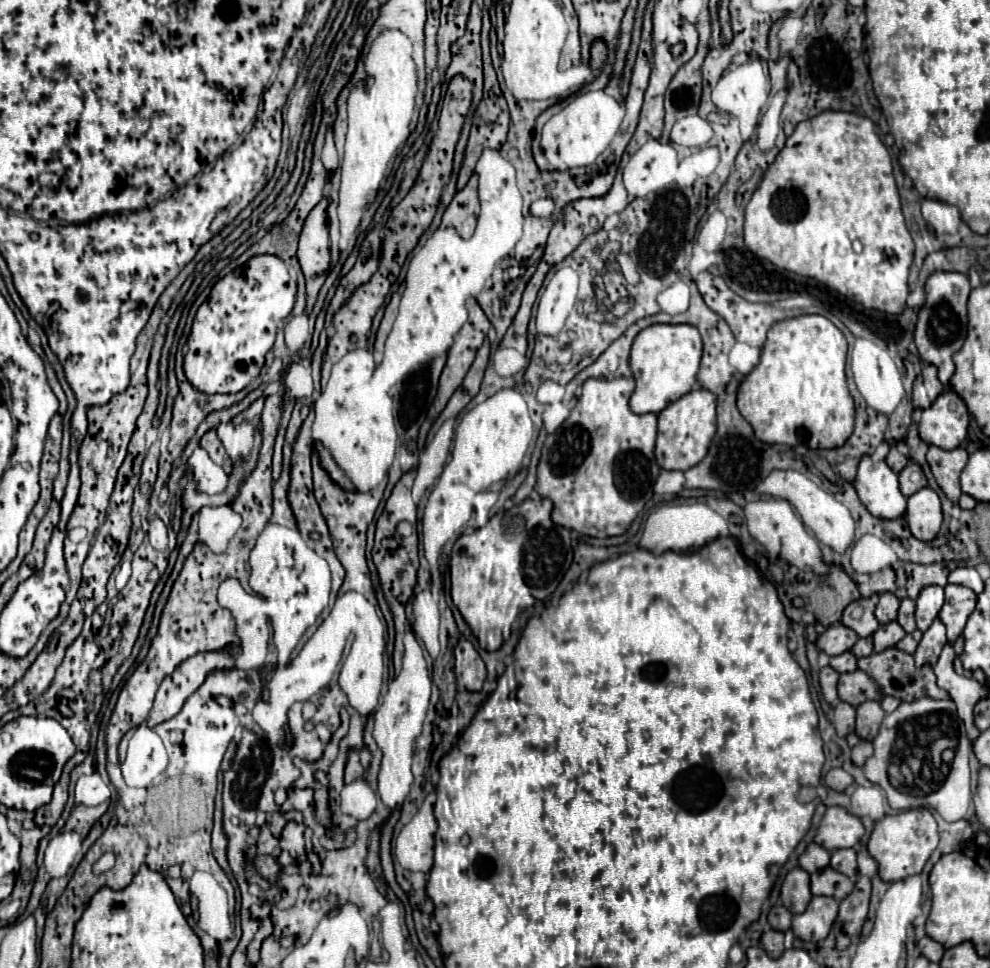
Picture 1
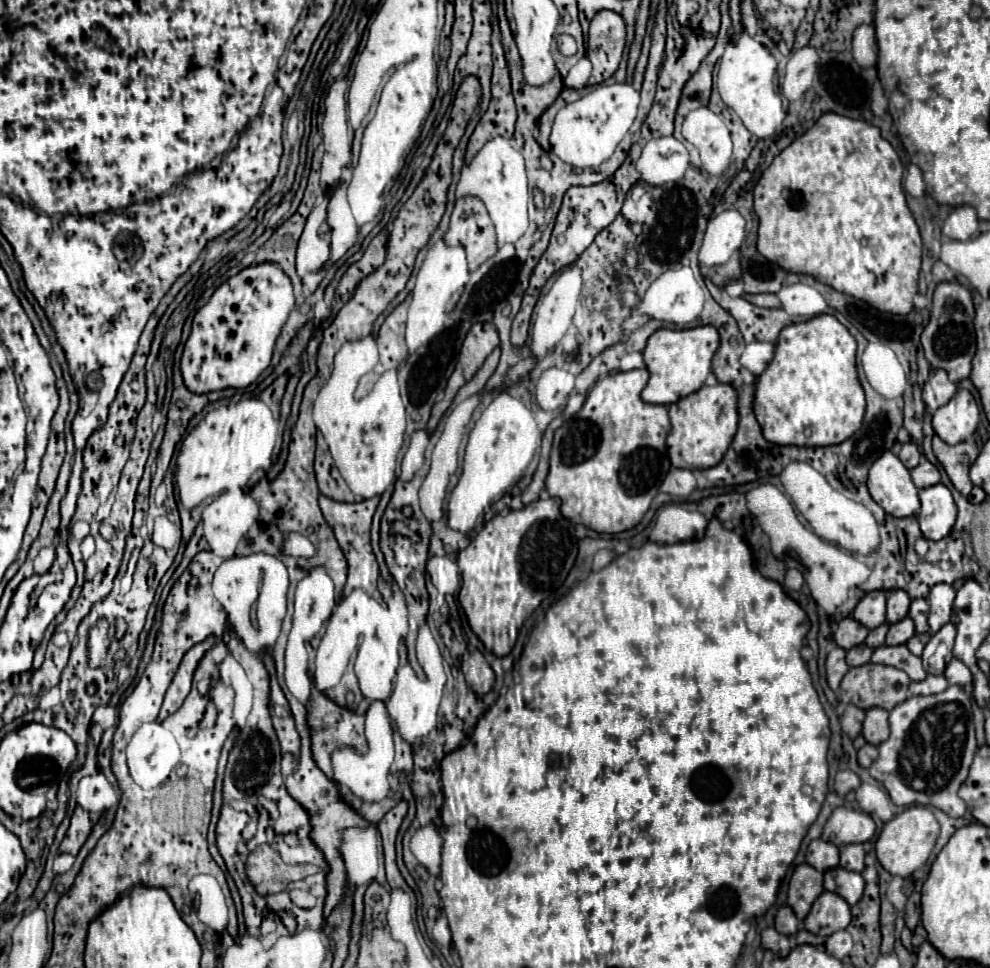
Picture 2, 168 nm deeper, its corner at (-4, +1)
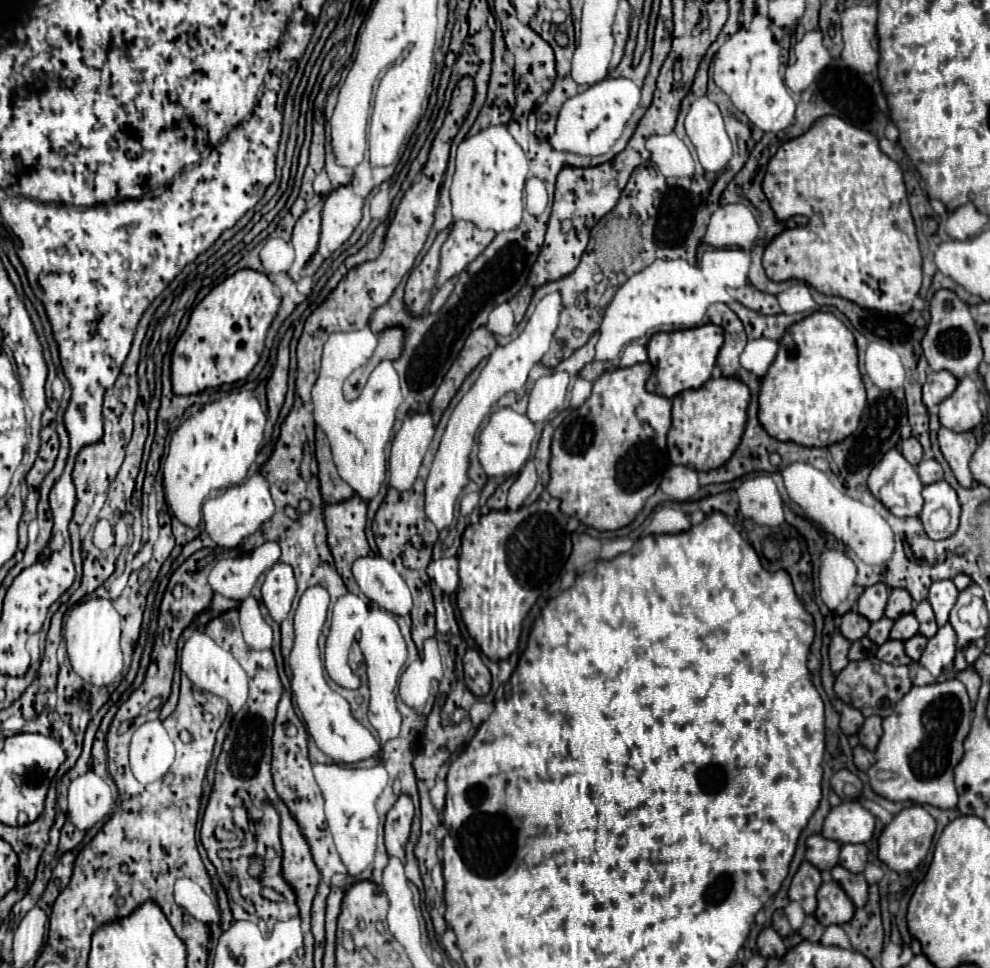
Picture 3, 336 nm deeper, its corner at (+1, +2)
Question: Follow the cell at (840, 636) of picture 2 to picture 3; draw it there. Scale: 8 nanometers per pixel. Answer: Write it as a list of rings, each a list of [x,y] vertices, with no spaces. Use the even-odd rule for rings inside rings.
[[[847,612],[847,614],[841,616],[841,626],[839,626],[839,630],[841,630],[841,634],[843,634],[847,640],[855,642],[855,640],[859,640],[859,638],[863,638],[863,636],[867,634],[869,624],[871,624],[871,622],[867,622],[867,618],[863,618],[861,614],[857,614],[857,612]]]

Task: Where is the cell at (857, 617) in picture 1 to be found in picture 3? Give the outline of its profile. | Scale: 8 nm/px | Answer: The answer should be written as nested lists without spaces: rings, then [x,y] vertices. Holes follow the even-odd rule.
[[[873,584],[865,588],[865,592],[857,600],[857,612],[865,616],[869,622],[877,622],[883,618],[883,610],[889,598],[889,588],[885,584]]]

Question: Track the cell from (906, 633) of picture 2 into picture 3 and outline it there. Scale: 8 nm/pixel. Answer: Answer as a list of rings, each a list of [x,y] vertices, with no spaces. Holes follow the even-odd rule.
[[[905,614],[905,616],[901,616],[901,618],[897,618],[895,622],[893,622],[893,628],[891,628],[891,634],[889,634],[889,638],[891,640],[909,640],[911,636],[915,636],[917,634],[917,628],[919,628],[919,622],[917,622],[917,618],[913,616],[913,614]]]

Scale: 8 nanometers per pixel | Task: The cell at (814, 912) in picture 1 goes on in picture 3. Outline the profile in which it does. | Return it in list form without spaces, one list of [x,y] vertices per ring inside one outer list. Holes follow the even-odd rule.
[[[827,882],[817,892],[817,910],[815,918],[823,926],[831,924],[845,924],[853,918],[855,906],[843,892],[843,888],[837,882]]]

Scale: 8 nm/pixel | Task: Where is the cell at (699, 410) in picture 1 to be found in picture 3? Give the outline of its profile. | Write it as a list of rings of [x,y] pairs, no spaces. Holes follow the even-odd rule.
[[[735,378],[707,380],[697,390],[685,390],[673,400],[673,424],[667,434],[667,450],[673,464],[691,466],[693,470],[719,468],[733,454],[747,420],[749,390]]]

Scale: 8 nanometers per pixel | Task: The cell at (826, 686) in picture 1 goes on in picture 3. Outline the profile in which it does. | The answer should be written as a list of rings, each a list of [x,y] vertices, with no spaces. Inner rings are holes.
[[[835,634],[831,638],[831,644],[829,644],[829,664],[831,664],[831,672],[833,674],[839,674],[847,664],[847,650],[849,650],[849,644],[841,634]]]

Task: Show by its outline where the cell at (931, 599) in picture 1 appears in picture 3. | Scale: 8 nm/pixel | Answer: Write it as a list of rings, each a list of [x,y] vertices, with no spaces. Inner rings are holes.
[[[939,580],[939,582],[931,584],[927,600],[933,606],[937,626],[945,626],[947,624],[949,610],[953,608],[953,604],[957,600],[957,594],[959,594],[959,590],[955,588],[955,584],[951,580]]]

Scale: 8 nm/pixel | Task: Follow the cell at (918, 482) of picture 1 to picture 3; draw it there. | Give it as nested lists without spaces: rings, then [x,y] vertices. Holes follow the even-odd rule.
[[[921,460],[917,466],[917,474],[923,484],[931,484],[931,482],[937,482],[943,478],[943,470],[941,470],[939,462],[935,462],[935,460]]]

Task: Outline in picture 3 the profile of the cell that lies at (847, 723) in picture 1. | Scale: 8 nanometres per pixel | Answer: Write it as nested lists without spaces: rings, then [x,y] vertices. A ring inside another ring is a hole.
[[[843,706],[843,710],[841,710],[841,730],[847,734],[847,736],[851,736],[851,734],[857,734],[857,730],[861,728],[861,724],[863,724],[863,714],[859,714],[859,710],[855,710],[853,706]]]

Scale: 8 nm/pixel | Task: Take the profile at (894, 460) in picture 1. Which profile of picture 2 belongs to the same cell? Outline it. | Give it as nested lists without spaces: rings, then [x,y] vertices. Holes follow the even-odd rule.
[[[908,441],[908,443],[904,443],[904,445],[902,445],[902,449],[900,449],[898,457],[902,459],[902,463],[904,463],[908,469],[914,469],[914,467],[918,465],[918,461],[922,459],[922,451],[918,449],[918,445],[916,445],[916,443]]]

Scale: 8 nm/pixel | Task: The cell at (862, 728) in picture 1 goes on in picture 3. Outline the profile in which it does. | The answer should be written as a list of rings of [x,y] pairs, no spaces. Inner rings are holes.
[[[869,716],[865,718],[861,730],[859,730],[859,740],[867,750],[875,750],[879,740],[883,736],[883,728],[881,728],[881,718],[879,716]]]

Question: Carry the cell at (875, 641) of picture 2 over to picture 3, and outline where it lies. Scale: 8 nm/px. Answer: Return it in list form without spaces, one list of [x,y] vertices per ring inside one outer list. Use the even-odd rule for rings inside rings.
[[[881,618],[879,622],[873,622],[873,624],[871,624],[871,628],[869,628],[869,632],[867,632],[867,638],[869,638],[871,642],[875,642],[877,646],[881,646],[883,642],[889,640],[889,630],[891,630],[891,626],[893,626],[893,622],[891,622],[889,618]]]

